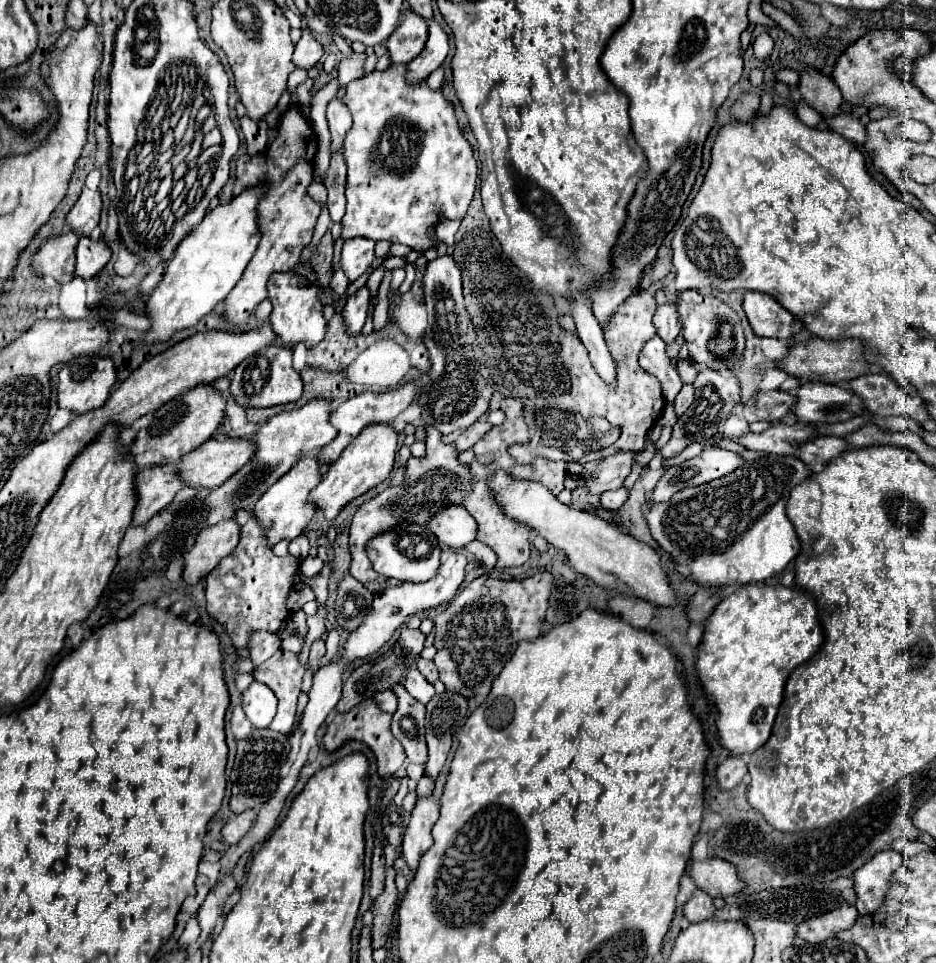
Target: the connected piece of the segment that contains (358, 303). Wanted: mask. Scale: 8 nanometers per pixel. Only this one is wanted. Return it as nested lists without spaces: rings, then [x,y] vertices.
[[[366,284],[348,296],[342,316],[352,334],[362,330],[362,326],[366,322],[366,314],[368,314],[368,304],[370,304],[370,288]]]

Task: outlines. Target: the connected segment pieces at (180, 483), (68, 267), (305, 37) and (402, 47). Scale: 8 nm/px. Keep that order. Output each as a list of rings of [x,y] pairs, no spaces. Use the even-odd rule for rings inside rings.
[[[154,466],[140,470],[136,478],[138,488],[138,504],[134,510],[132,524],[146,524],[156,512],[166,508],[178,490],[182,490],[186,482],[174,468]]]
[[[70,230],[66,234],[50,236],[38,248],[38,252],[30,258],[32,272],[52,278],[58,284],[66,284],[74,278],[74,264],[76,264],[76,244],[78,236]]]
[[[304,28],[302,38],[294,50],[294,64],[300,68],[310,68],[322,58],[322,54],[324,54],[324,48],[316,42],[316,38],[310,34],[310,30]]]
[[[408,8],[402,10],[402,20],[386,42],[392,62],[406,64],[414,60],[422,52],[426,38],[428,38],[426,20],[422,20],[422,16],[414,16],[414,12],[410,12]]]

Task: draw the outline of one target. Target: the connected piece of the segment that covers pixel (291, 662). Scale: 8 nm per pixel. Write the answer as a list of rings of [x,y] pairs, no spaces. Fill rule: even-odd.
[[[278,650],[270,660],[254,668],[254,678],[266,684],[278,698],[278,712],[270,724],[272,730],[290,734],[296,722],[296,704],[302,692],[304,666],[298,660],[298,654]]]

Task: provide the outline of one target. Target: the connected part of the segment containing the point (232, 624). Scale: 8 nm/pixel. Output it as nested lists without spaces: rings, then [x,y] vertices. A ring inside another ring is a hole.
[[[250,510],[250,518],[242,526],[242,536],[240,536],[240,542],[234,548],[234,552],[228,554],[226,558],[222,558],[218,568],[206,576],[206,610],[214,620],[218,620],[220,624],[226,626],[226,632],[230,634],[232,644],[236,648],[248,648],[250,636],[254,632],[264,630],[264,632],[276,634],[280,624],[290,618],[286,600],[288,600],[288,594],[294,590],[294,576],[298,570],[300,570],[298,558],[294,558],[292,554],[286,554],[284,558],[280,558],[272,552],[272,548],[266,544],[266,528],[262,528],[262,524],[258,524],[258,520],[254,520],[254,512]]]

